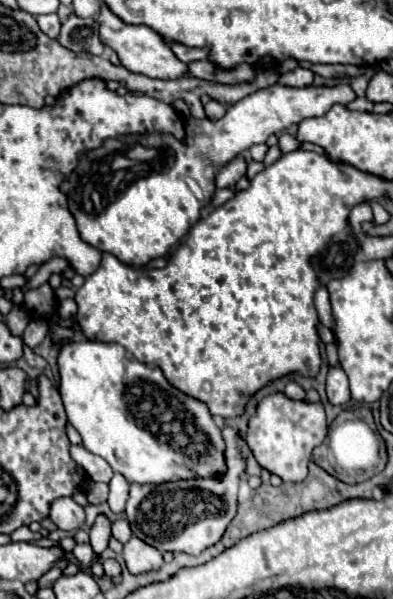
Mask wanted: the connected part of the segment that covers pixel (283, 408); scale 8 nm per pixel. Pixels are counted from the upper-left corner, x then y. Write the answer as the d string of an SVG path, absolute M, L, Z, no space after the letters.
M272 393L258 403L256 413L250 417L246 429L246 443L260 467L266 467L270 473L276 473L278 477L282 477L282 481L298 483L308 475L312 449L326 439L327 433L327 418L320 401L294 401L288 399L284 393Z

